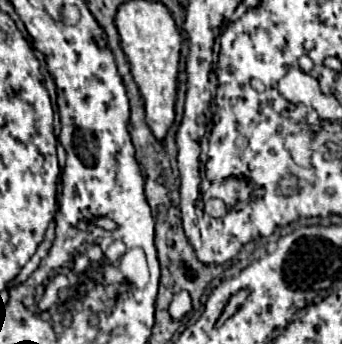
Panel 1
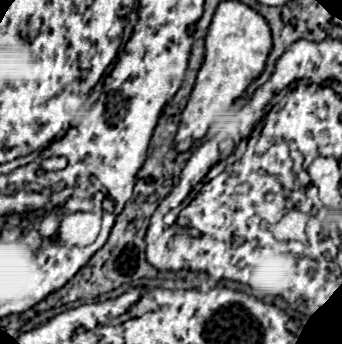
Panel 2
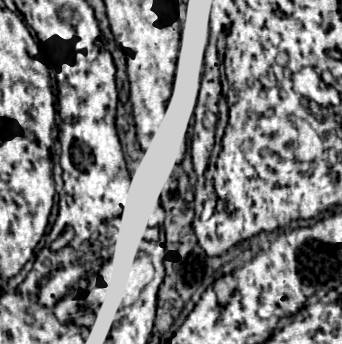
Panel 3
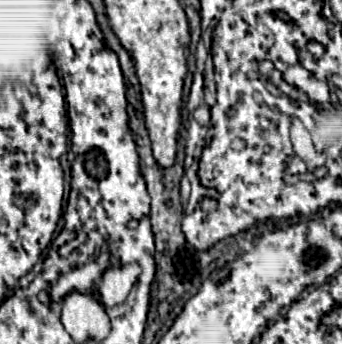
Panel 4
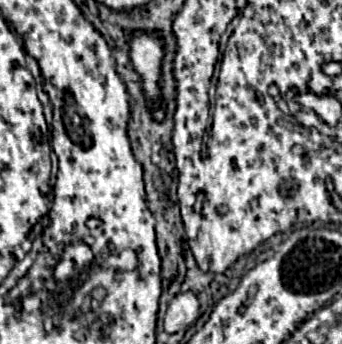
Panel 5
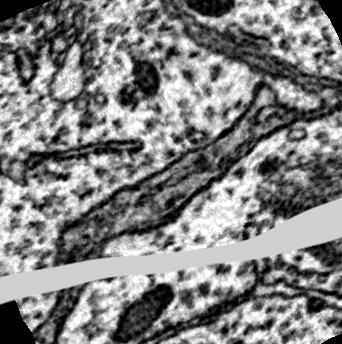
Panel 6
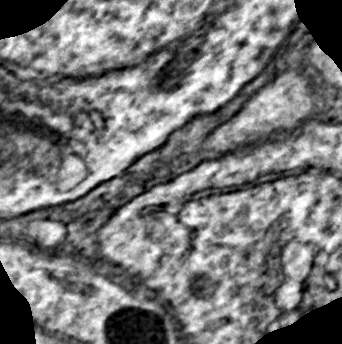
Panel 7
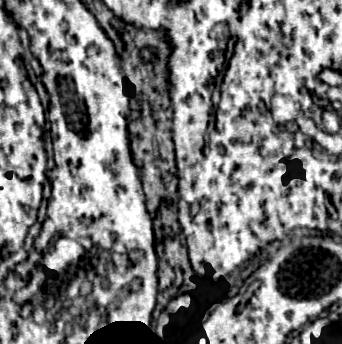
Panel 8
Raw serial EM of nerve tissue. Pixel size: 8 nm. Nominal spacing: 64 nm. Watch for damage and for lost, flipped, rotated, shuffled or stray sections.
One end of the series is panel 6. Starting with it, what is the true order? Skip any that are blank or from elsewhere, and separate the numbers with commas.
6, 8, 5, 7, 1, 2, 3, 4

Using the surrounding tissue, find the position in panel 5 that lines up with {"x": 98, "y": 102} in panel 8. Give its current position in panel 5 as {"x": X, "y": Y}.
{"x": 95, "y": 105}

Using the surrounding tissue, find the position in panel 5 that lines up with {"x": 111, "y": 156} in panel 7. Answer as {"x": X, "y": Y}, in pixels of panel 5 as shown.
{"x": 134, "y": 222}

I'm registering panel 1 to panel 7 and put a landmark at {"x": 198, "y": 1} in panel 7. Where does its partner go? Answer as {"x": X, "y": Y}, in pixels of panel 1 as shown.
{"x": 22, "y": 83}

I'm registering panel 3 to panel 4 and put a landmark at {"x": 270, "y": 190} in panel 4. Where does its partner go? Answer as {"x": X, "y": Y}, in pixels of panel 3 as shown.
{"x": 275, "y": 192}

